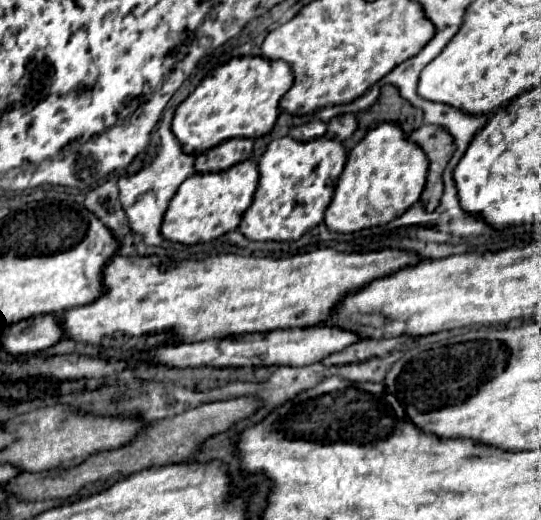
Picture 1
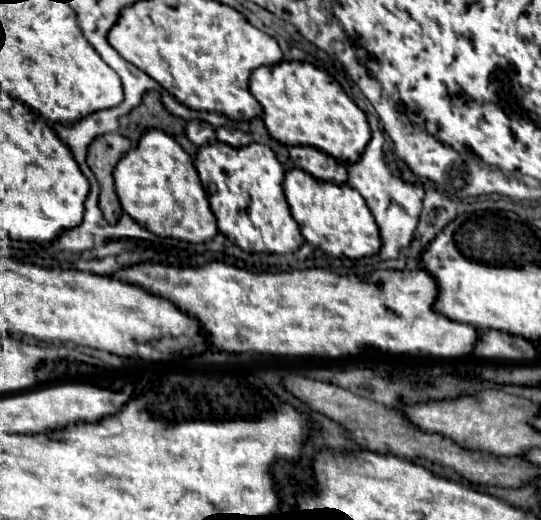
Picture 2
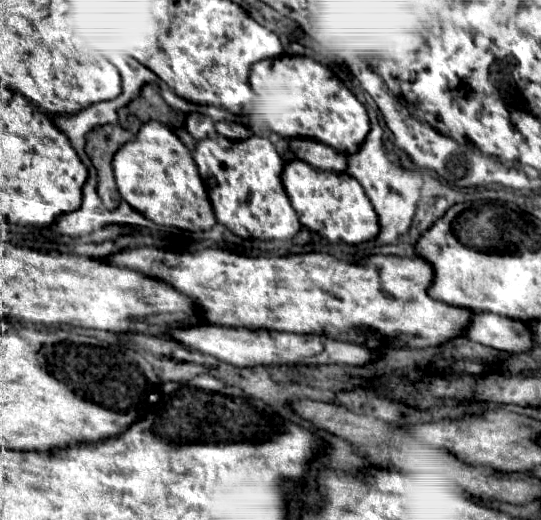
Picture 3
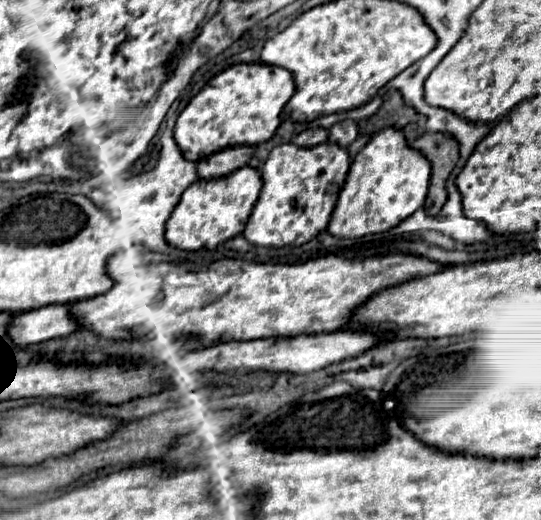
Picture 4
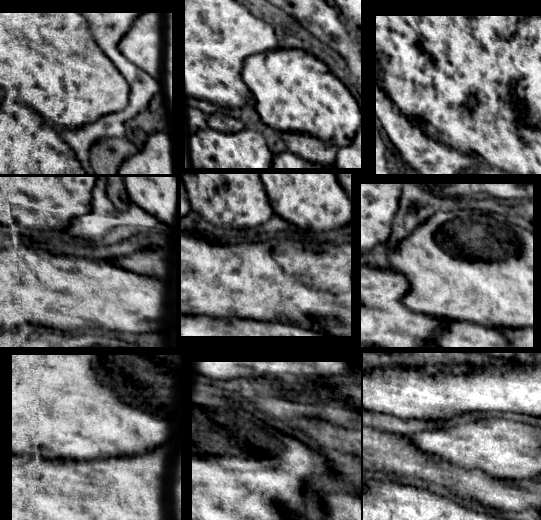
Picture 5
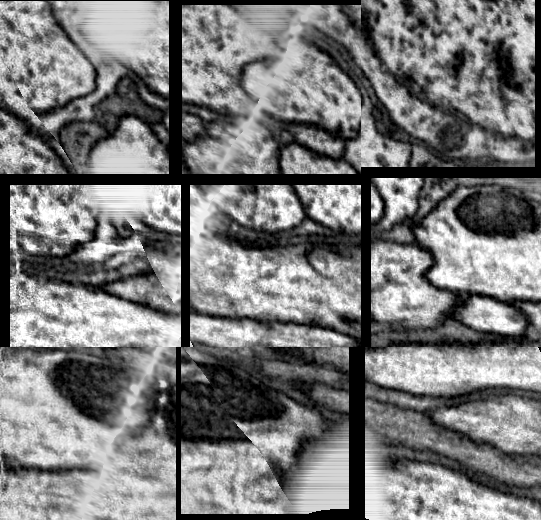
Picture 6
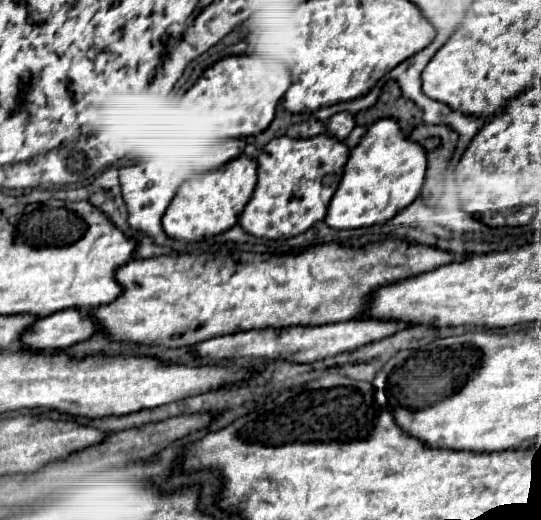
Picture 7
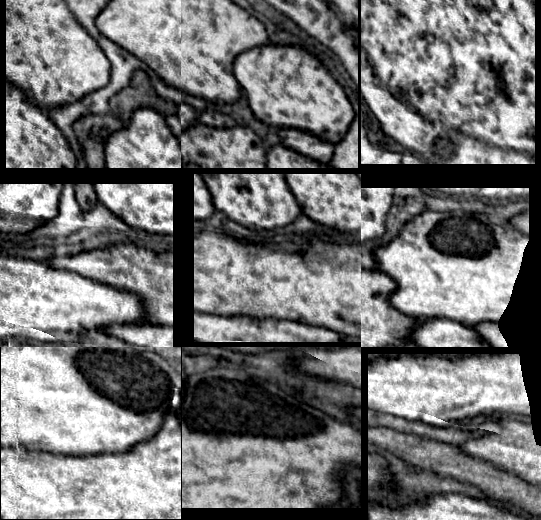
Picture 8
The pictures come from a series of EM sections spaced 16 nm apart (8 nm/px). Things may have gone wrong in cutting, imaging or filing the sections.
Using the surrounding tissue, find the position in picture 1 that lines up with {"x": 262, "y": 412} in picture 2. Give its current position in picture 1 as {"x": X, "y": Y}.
{"x": 275, "y": 433}

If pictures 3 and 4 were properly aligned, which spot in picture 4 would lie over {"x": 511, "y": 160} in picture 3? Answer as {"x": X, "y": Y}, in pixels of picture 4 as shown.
{"x": 26, "y": 153}

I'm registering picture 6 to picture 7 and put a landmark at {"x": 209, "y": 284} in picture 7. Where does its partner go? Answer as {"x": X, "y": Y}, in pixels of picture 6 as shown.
{"x": 335, "y": 276}

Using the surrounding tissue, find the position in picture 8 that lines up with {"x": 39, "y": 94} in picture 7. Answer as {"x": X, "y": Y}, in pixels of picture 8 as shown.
{"x": 480, "y": 80}

